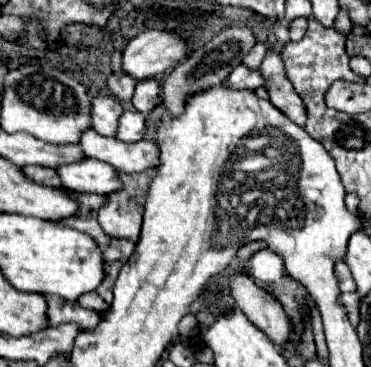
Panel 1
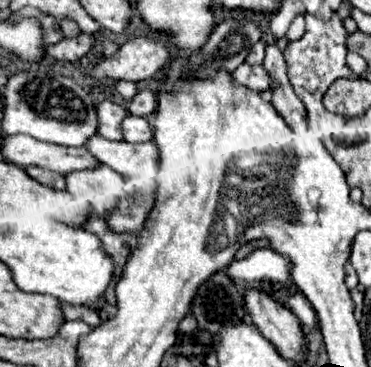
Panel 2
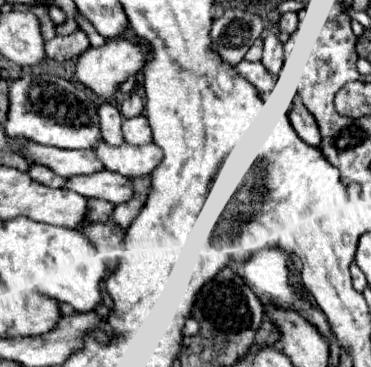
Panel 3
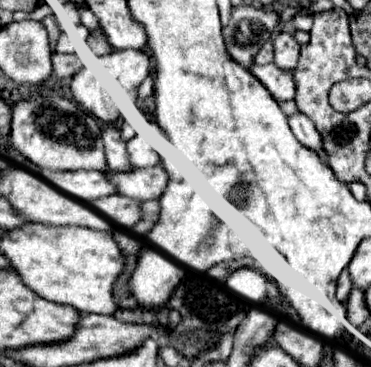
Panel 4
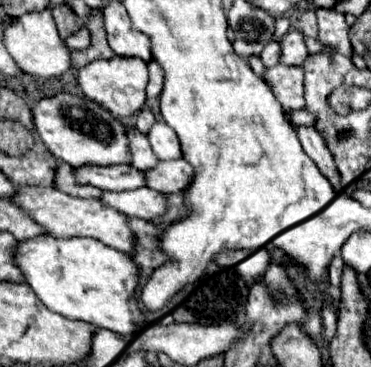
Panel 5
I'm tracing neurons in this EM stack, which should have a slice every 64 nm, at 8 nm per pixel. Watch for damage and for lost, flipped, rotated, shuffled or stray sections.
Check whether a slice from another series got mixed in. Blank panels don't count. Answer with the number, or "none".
none

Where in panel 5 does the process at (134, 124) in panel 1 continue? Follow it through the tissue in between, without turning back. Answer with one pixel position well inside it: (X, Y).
(166, 144)

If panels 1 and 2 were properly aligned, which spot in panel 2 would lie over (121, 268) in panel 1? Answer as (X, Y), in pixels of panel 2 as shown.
(124, 267)

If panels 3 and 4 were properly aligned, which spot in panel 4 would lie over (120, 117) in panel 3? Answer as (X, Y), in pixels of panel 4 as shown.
(119, 135)

